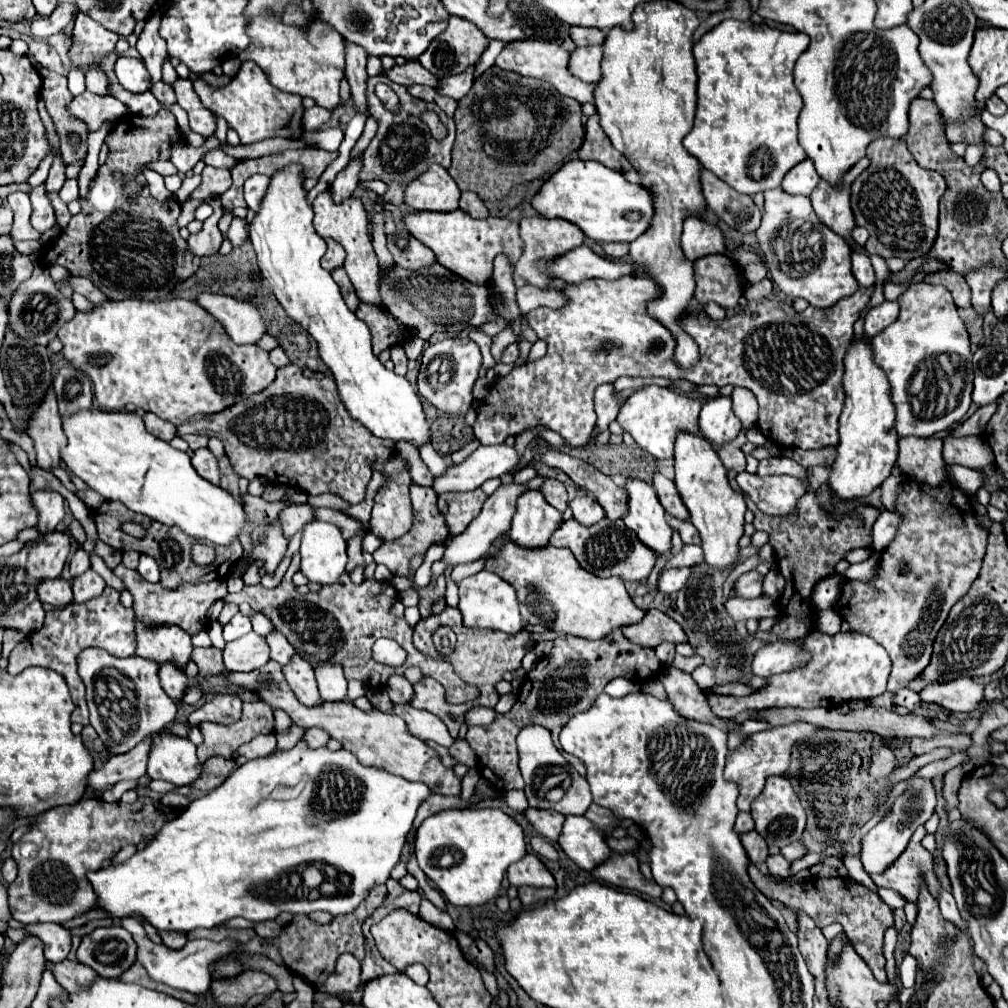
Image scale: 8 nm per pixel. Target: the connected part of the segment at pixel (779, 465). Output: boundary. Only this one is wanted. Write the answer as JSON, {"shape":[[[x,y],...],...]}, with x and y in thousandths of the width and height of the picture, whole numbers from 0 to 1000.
{"shape":[[[764,453],[754,457],[752,461],[752,471],[760,473],[760,471],[784,471],[790,473],[794,477],[800,475],[800,465],[796,461],[792,461],[790,457],[782,455],[782,453]]]}

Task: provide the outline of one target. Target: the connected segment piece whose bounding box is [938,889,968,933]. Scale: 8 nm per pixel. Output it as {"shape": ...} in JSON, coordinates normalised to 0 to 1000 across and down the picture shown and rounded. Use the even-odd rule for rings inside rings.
{"shape":[[[935,882],[935,884],[933,884],[933,888],[931,888],[931,898],[933,898],[933,904],[935,904],[937,912],[944,914],[944,916],[946,916],[946,918],[950,918],[956,926],[960,926],[960,922],[958,922],[958,918],[956,918],[956,914],[954,914],[954,910],[952,910],[952,906],[950,906],[948,894],[946,894],[946,890],[942,888],[942,884],[938,884],[938,882]]]}

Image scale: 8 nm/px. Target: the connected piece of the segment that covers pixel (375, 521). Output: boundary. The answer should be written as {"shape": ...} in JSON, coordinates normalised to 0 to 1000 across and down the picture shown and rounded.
{"shape":[[[397,451],[387,453],[383,459],[371,459],[369,465],[383,471],[383,479],[375,485],[371,493],[371,505],[369,505],[369,515],[367,515],[369,529],[377,531],[381,537],[389,537],[393,533],[399,533],[411,517],[411,507],[409,507],[409,497],[407,497],[409,475],[403,465],[403,457]]]}

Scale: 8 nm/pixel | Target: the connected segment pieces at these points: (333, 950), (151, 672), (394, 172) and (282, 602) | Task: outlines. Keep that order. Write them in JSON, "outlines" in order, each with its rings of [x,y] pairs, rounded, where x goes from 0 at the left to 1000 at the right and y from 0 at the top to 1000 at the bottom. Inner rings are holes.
{"outlines":[[[[373,878],[373,882],[369,882],[369,886],[349,906],[331,910],[323,918],[313,916],[313,914],[310,914],[306,910],[292,910],[290,916],[280,922],[280,928],[278,930],[276,932],[270,932],[276,938],[284,959],[290,965],[302,969],[310,979],[315,979],[331,963],[333,951],[339,945],[349,945],[353,951],[359,953],[361,951],[359,916],[361,916],[363,910],[367,910],[371,906],[373,900],[377,900],[377,896],[381,894],[381,890],[383,890],[383,878]]],[[[85,644],[77,656],[77,670],[85,680],[89,719],[111,749],[127,747],[143,731],[165,723],[173,715],[175,697],[159,682],[157,660],[151,660],[151,656],[143,656],[137,650],[119,654],[101,644]],[[101,664],[115,664],[117,668],[99,668]]],[[[375,74],[375,76],[367,76],[365,78],[365,104],[367,104],[367,114],[375,120],[375,130],[373,136],[369,138],[369,142],[365,144],[365,148],[361,150],[359,156],[359,170],[357,170],[357,178],[377,178],[385,184],[385,189],[381,191],[381,199],[389,201],[389,203],[397,203],[399,195],[401,195],[401,184],[405,184],[405,180],[413,178],[417,172],[421,172],[425,168],[425,164],[435,162],[438,166],[446,166],[446,148],[452,136],[452,124],[448,116],[438,118],[446,132],[440,140],[433,140],[427,134],[427,128],[417,120],[417,112],[419,108],[431,108],[431,102],[423,102],[419,98],[409,96],[403,86],[393,84],[391,80],[387,80],[383,74]],[[375,80],[381,80],[385,86],[391,88],[391,92],[397,96],[397,106],[399,110],[395,114],[385,112],[377,98],[371,94],[371,84]]],[[[292,549],[290,559],[276,582],[262,584],[260,580],[242,580],[238,588],[226,588],[220,596],[234,598],[234,600],[246,598],[252,606],[264,608],[274,620],[274,624],[288,636],[290,642],[298,640],[298,644],[306,644],[306,648],[313,652],[315,656],[333,656],[341,660],[343,674],[355,674],[367,684],[381,682],[389,668],[399,670],[401,664],[405,662],[417,662],[423,672],[429,672],[440,680],[444,697],[456,699],[456,697],[474,693],[472,682],[456,674],[452,680],[452,670],[444,656],[440,656],[438,652],[437,654],[423,652],[409,640],[409,622],[403,618],[401,612],[387,610],[389,598],[395,596],[395,586],[391,584],[389,578],[377,578],[371,574],[363,574],[357,580],[351,580],[347,576],[347,570],[341,568],[331,580],[321,580],[313,588],[300,590],[294,586],[294,580],[290,578],[290,570],[296,564],[298,564],[298,549]],[[377,632],[391,634],[403,646],[405,652],[397,662],[387,662],[387,660],[381,660],[369,654],[369,640]]]]}

